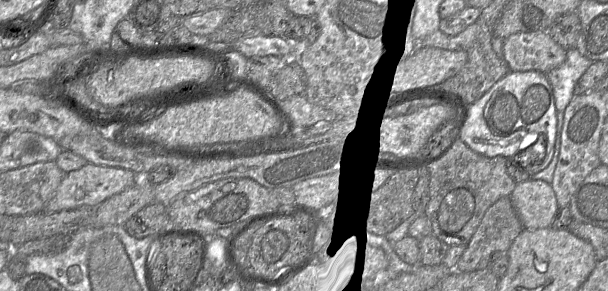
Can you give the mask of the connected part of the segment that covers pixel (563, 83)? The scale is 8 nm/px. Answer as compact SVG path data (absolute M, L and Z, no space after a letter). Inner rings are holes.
M568 49L566 60L546 74L553 88L558 112L565 111L575 96L577 82L592 63L592 60L583 56L577 49Z

